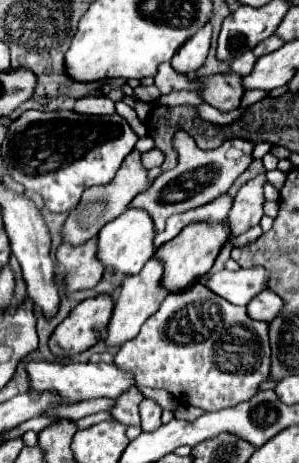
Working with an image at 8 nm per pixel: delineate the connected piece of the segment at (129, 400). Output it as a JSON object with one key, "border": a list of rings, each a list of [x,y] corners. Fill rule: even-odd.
{"border":[[[131,388],[127,390],[125,394],[121,394],[117,398],[117,404],[115,408],[111,410],[113,418],[125,426],[135,426],[135,428],[141,428],[141,422],[139,422],[139,402],[141,402],[141,392],[137,388]]]}

